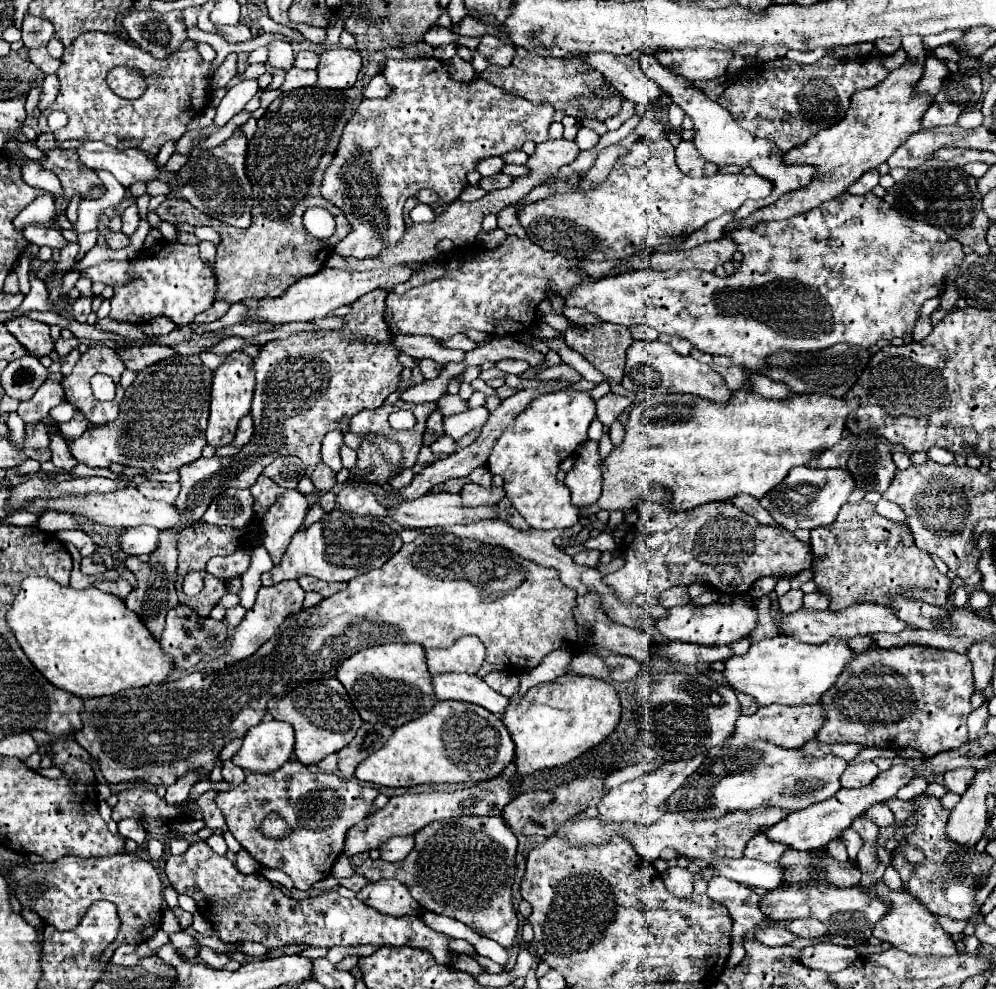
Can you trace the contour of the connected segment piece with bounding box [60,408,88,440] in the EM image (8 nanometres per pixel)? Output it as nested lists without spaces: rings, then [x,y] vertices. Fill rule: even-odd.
[[[74,408],[74,418],[60,426],[62,434],[68,436],[68,440],[74,440],[74,438],[82,436],[86,432],[86,428],[88,428],[88,420],[82,416],[82,412],[78,408]]]

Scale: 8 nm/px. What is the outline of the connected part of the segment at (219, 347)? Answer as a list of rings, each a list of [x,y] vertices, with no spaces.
[[[231,336],[222,340],[222,342],[219,342],[216,345],[216,348],[212,348],[212,350],[214,350],[214,353],[216,354],[230,354],[247,345],[248,343],[243,338]]]

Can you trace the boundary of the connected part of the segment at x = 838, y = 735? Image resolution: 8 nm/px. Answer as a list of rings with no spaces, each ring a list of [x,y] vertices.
[[[868,648],[846,664],[820,704],[826,720],[816,738],[822,744],[854,742],[874,748],[916,748],[926,758],[968,742],[966,718],[972,712],[972,664],[966,654],[928,648]]]

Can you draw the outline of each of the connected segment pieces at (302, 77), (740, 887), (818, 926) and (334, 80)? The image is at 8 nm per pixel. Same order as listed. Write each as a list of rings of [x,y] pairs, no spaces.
[[[292,68],[288,74],[286,74],[286,80],[282,84],[282,90],[288,92],[288,90],[296,90],[296,88],[308,88],[308,86],[316,86],[316,72],[314,70],[298,70],[298,68]]]
[[[714,876],[708,882],[706,894],[718,904],[722,904],[732,916],[734,944],[730,950],[728,968],[734,968],[744,958],[744,946],[742,946],[744,934],[748,934],[750,930],[754,930],[754,926],[764,922],[764,918],[760,916],[760,908],[758,908],[760,894],[756,894],[752,888],[744,884],[736,884],[732,880],[720,880],[720,876]]]
[[[802,918],[802,920],[792,920],[788,924],[788,930],[798,936],[798,938],[828,938],[830,932],[826,930],[826,926],[820,920],[814,918]]]
[[[334,48],[320,56],[318,64],[318,86],[328,90],[346,90],[352,88],[356,76],[362,68],[362,58],[358,50]]]

